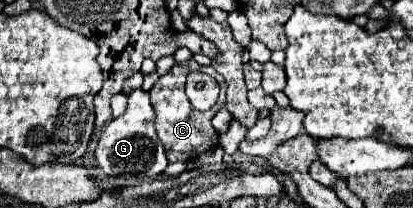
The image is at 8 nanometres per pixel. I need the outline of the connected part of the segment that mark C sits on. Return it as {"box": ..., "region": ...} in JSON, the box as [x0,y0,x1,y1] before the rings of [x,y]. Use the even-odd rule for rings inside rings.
{"box":[150,60,218,162],"region":[[[188,60],[186,64],[176,64],[168,74],[160,76],[154,88],[150,90],[150,100],[156,112],[156,132],[158,138],[164,142],[168,162],[188,162],[218,144],[218,134],[212,126],[214,110],[206,110],[206,112],[194,110],[184,94],[184,82],[188,70],[198,70],[198,68],[200,66],[194,60]]]}

